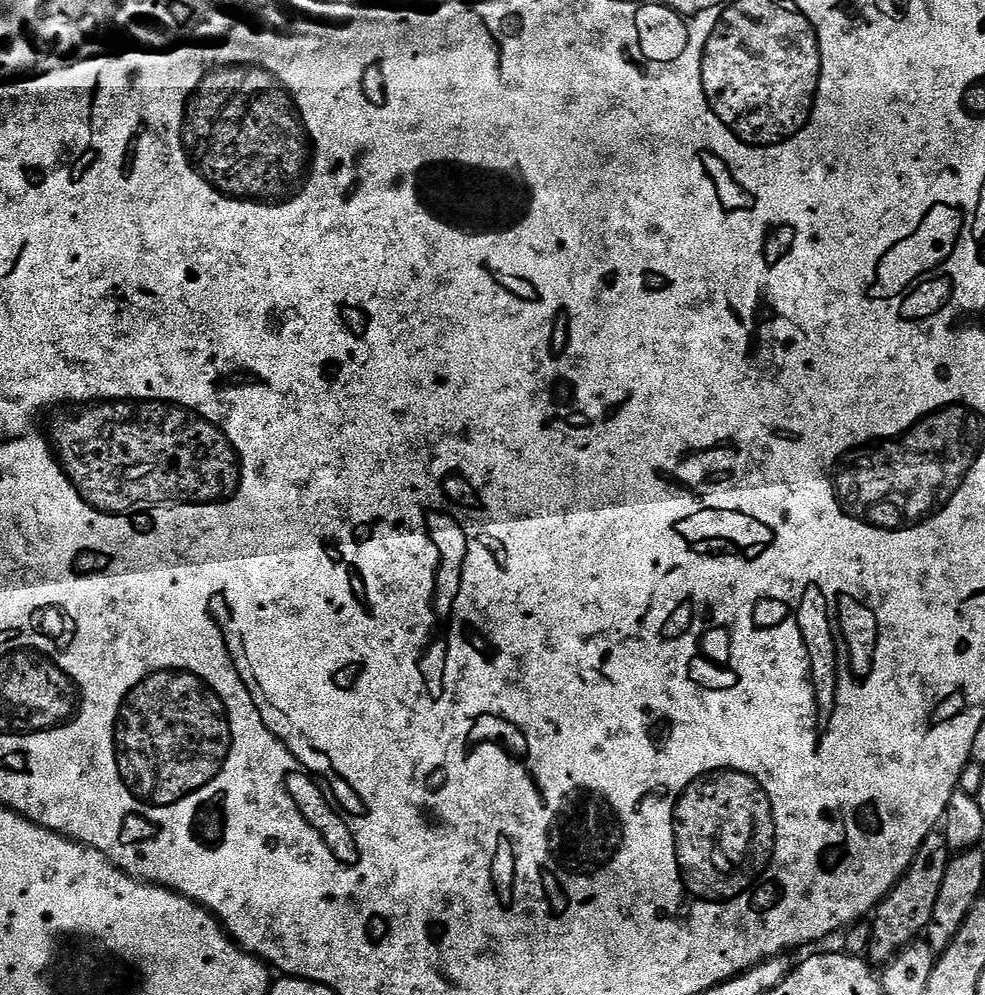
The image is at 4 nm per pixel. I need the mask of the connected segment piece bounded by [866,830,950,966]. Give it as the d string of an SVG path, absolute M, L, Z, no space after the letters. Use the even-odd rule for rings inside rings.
M943 831L932 832L918 846L918 854L904 871L904 876L885 894L870 916L872 935L867 941L867 959L873 965L883 966L896 955L900 949L913 940L921 939L928 931L928 925L934 918L934 906L938 902L938 890L942 890L942 878L946 878L950 849Z

